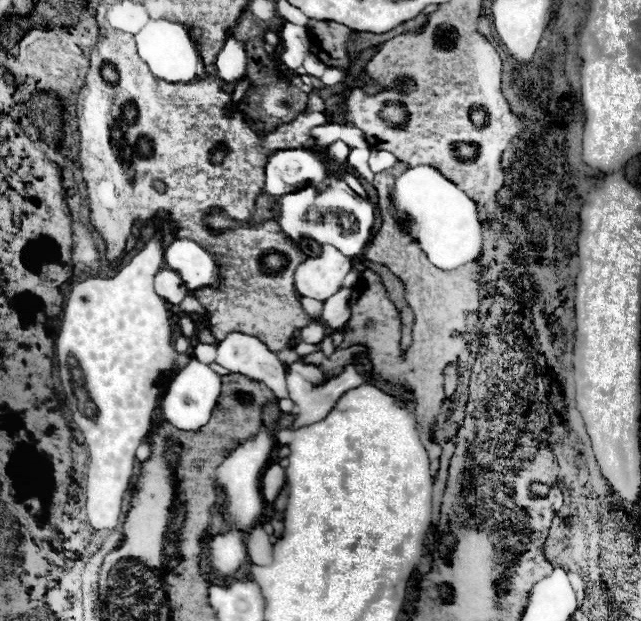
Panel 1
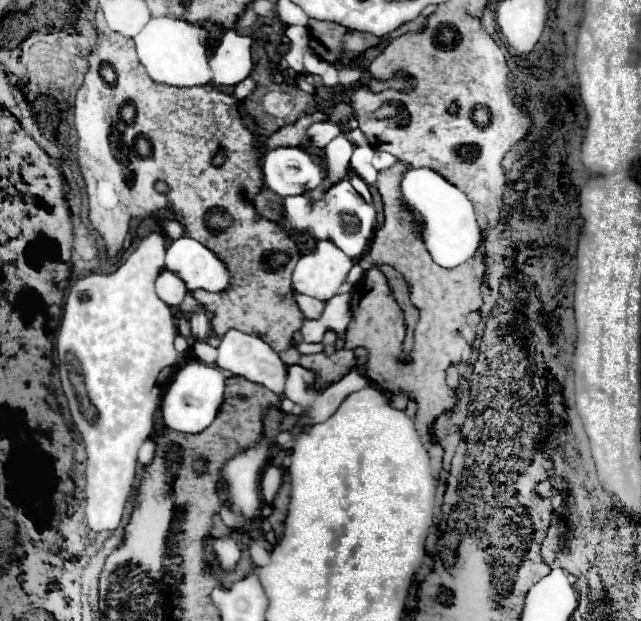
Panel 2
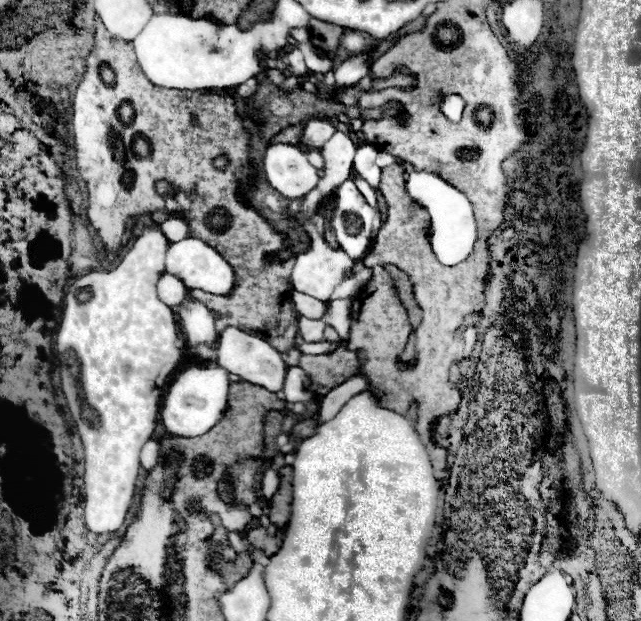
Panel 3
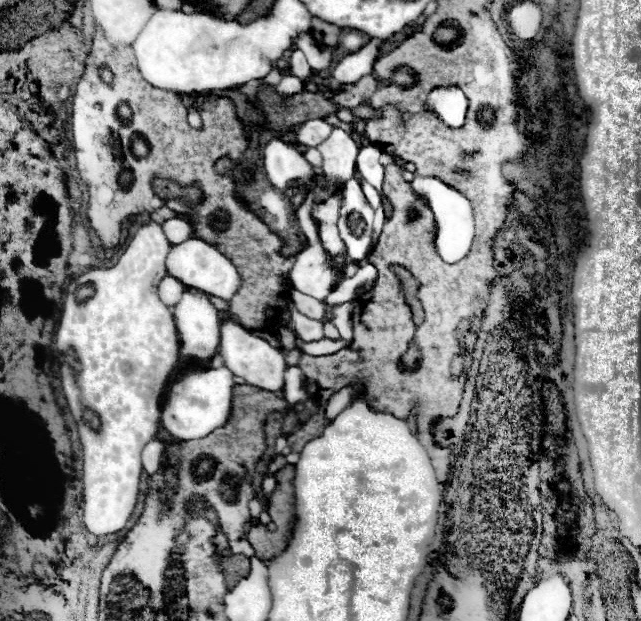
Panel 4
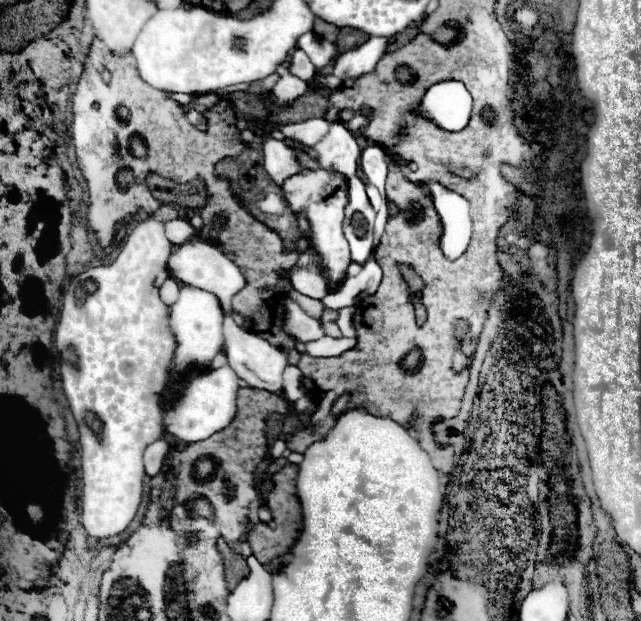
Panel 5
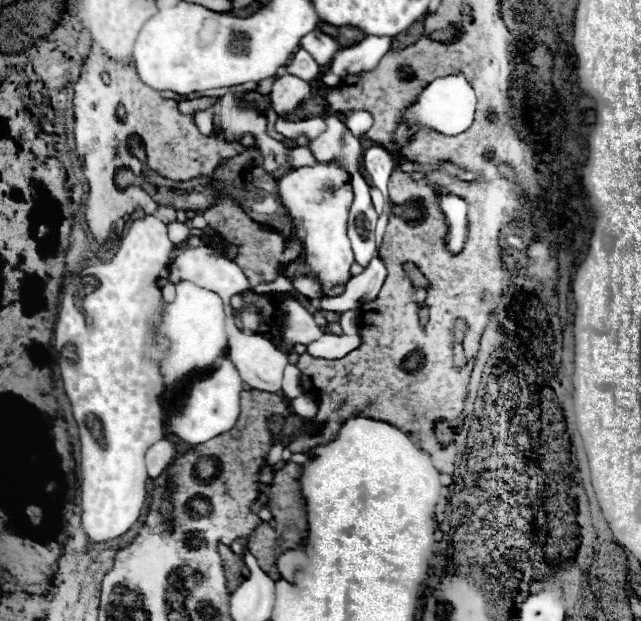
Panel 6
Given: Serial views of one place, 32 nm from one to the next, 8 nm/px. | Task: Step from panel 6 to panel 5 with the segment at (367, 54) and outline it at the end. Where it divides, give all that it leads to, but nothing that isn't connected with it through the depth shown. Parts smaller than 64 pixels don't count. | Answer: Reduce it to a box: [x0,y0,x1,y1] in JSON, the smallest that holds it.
[333,36,388,82]

